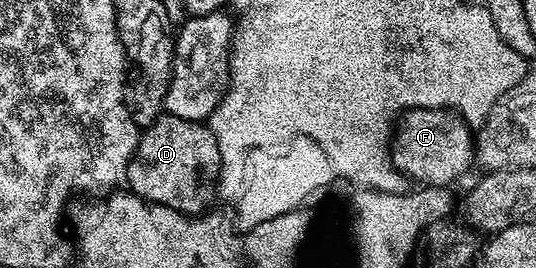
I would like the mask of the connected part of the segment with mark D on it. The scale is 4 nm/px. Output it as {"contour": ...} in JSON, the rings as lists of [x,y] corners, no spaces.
{"contour":[[[162,115],[144,126],[137,138],[137,152],[133,154],[127,170],[128,188],[144,201],[161,205],[161,199],[167,199],[167,185],[183,183],[183,175],[195,167],[204,170],[209,152],[212,154],[214,149],[213,131],[208,124]]]}

